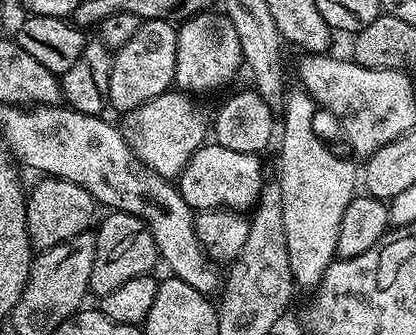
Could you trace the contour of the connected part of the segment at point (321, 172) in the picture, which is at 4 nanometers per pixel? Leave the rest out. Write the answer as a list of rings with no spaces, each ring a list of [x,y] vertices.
[[[304,90],[290,91],[285,97],[283,121],[279,124],[279,144],[281,140],[281,201],[283,202],[283,231],[287,233],[287,258],[291,262],[293,283],[298,289],[316,290],[327,266],[337,256],[339,226],[343,226],[343,214],[351,206],[359,188],[359,168],[349,160],[336,156],[313,129],[313,115],[319,112],[319,105]]]

